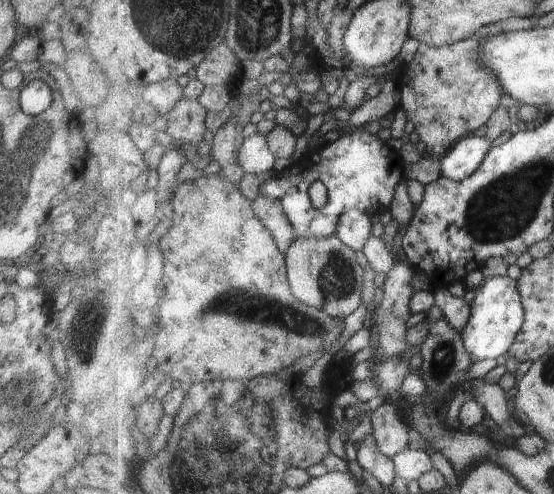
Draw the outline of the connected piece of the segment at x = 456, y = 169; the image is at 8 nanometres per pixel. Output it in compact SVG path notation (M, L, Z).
M467 136L442 157L443 175L451 181L465 181L485 163L493 144L486 136Z

